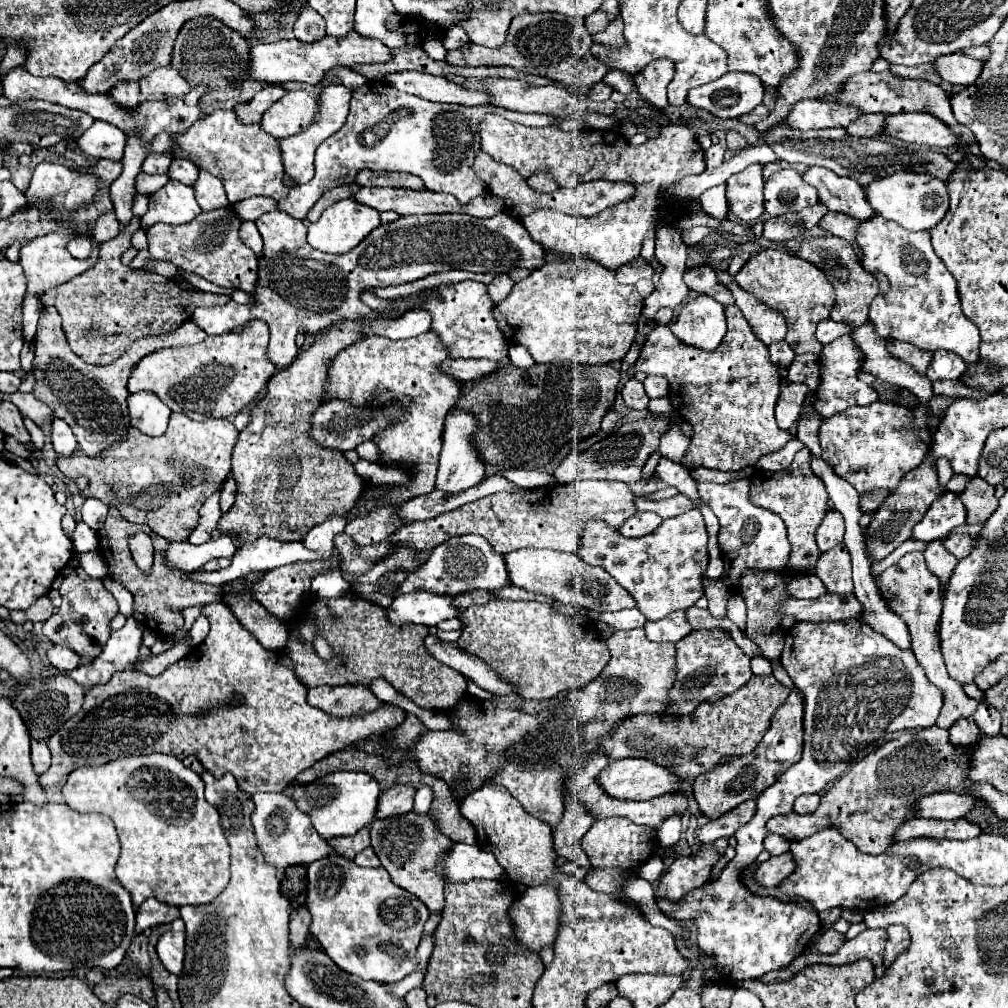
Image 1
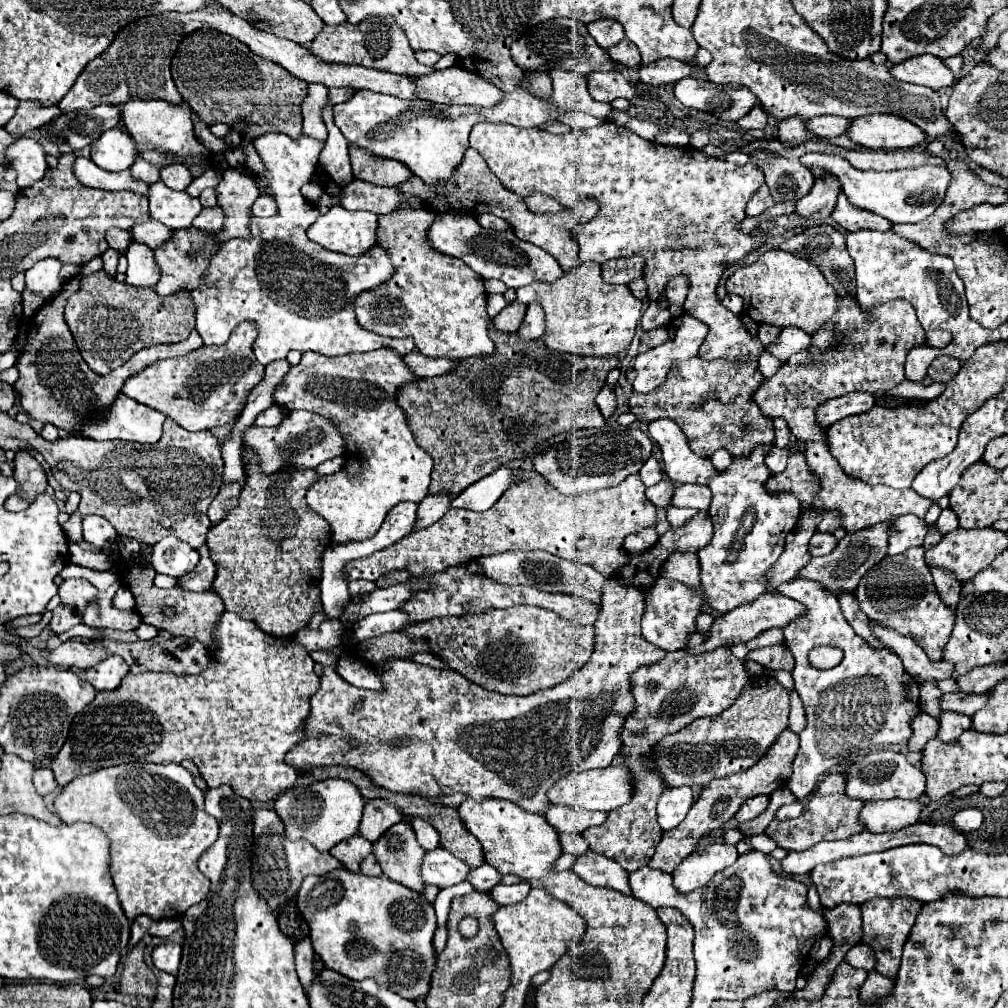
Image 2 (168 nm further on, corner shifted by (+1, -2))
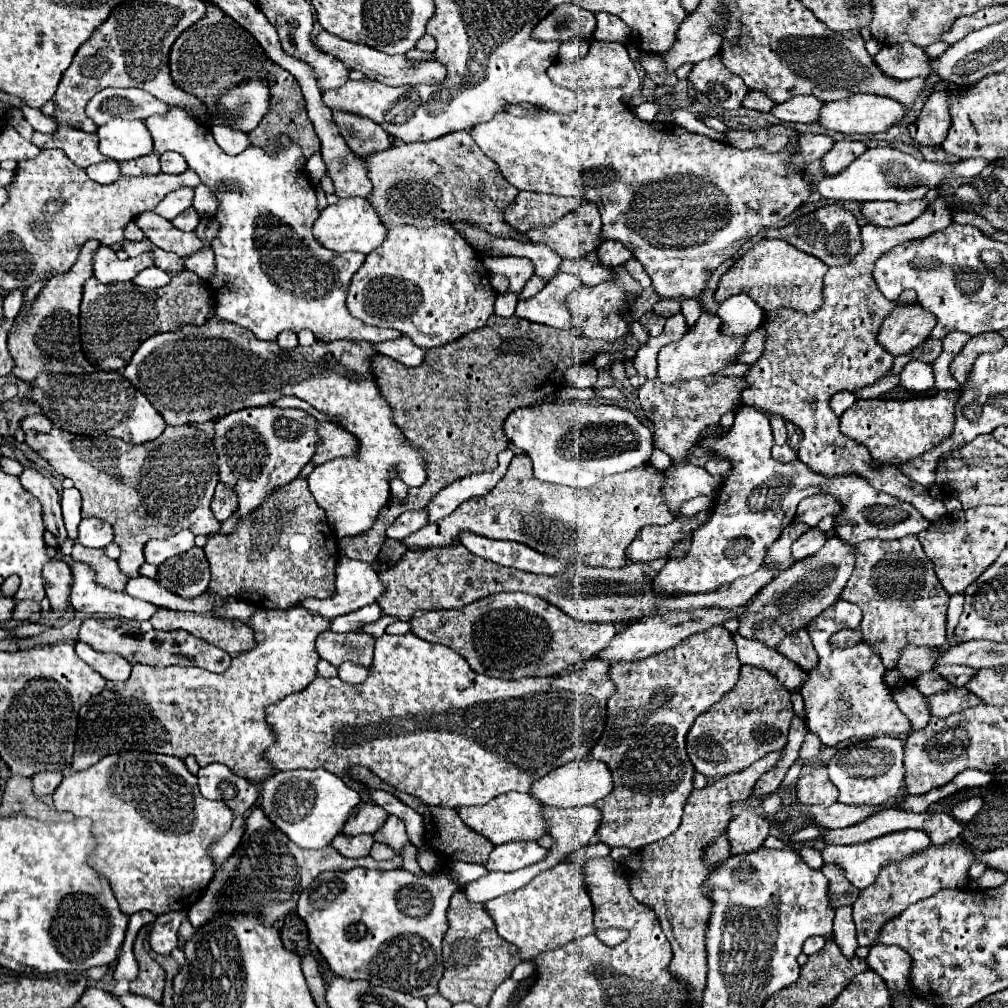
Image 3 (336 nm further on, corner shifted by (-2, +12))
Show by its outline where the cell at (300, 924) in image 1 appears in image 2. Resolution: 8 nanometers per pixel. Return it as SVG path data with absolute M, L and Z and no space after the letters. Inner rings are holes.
M304 938L304 940L296 942L294 956L296 956L296 972L298 972L298 978L300 978L302 986L304 986L304 990L308 990L308 986L312 984L312 978L314 978L314 970L312 970L314 950L312 950L312 944L310 944L310 938Z

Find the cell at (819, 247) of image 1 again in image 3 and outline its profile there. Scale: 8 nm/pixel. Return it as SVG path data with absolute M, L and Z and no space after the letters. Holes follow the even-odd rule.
M829 204L829 206L823 206L823 208L817 208L809 214L803 214L803 216L795 218L791 224L787 224L783 228L767 230L765 236L767 238L781 238L781 240L793 244L795 248L817 256L827 266L847 264L847 260L851 260L851 256L855 256L855 252L859 252L857 218L839 204Z

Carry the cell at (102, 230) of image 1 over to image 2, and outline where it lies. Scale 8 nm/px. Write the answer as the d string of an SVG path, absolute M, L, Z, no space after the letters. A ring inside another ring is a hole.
M110 228L106 232L106 242L110 248L116 248L116 250L126 250L128 244L130 244L130 232L122 230L122 228Z

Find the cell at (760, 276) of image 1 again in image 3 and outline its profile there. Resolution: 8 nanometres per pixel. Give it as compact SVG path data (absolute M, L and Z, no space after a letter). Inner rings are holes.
M759 240L753 248L749 248L719 280L719 286L713 294L715 302L723 302L725 298L745 292L755 300L761 308L781 308L781 306L795 306L799 312L815 312L819 304L823 302L821 290L823 290L823 276L829 270L827 264L823 264L819 258L805 254L797 250L791 244L785 244L783 240Z

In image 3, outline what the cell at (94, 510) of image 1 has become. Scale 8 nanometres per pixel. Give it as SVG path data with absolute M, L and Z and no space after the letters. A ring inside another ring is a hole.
M85 518L79 524L79 544L85 548L105 548L111 544L111 526L103 524L103 520L91 520Z

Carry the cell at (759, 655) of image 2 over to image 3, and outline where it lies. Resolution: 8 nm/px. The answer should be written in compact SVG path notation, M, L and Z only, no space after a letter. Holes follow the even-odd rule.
M805 628L795 632L795 636L787 636L787 640L783 640L783 644L779 644L777 652L791 658L795 664L799 664L807 672L813 670L817 666L817 662L819 662L817 652L815 652Z

